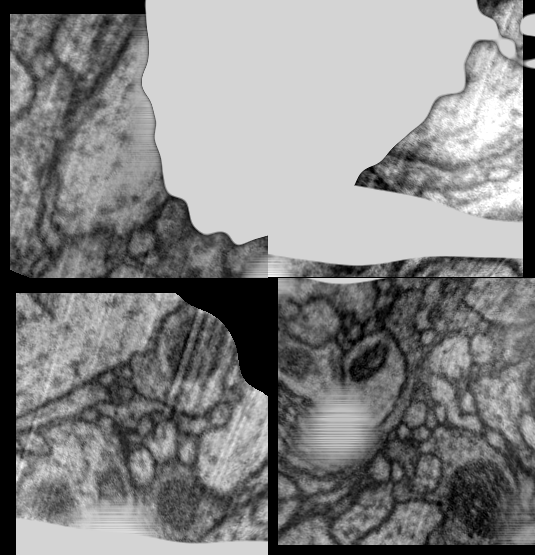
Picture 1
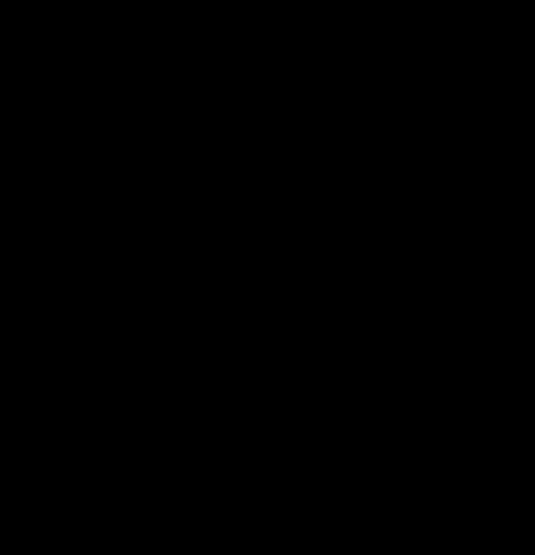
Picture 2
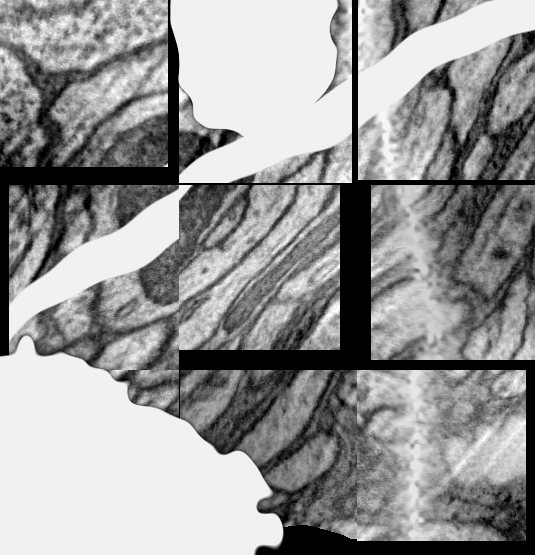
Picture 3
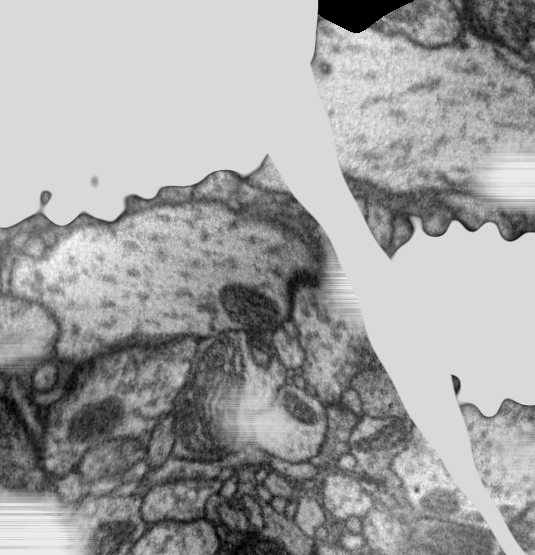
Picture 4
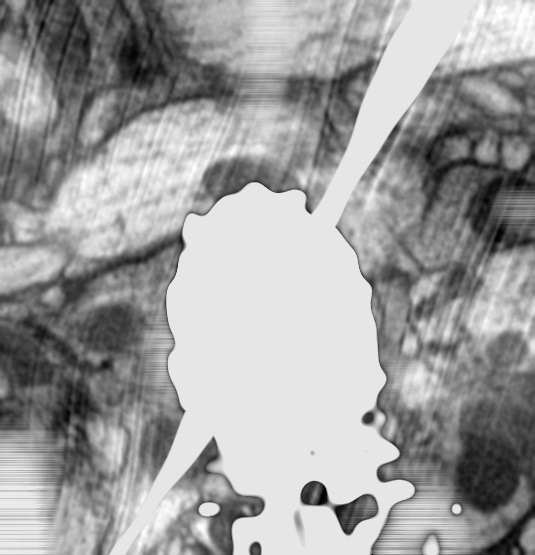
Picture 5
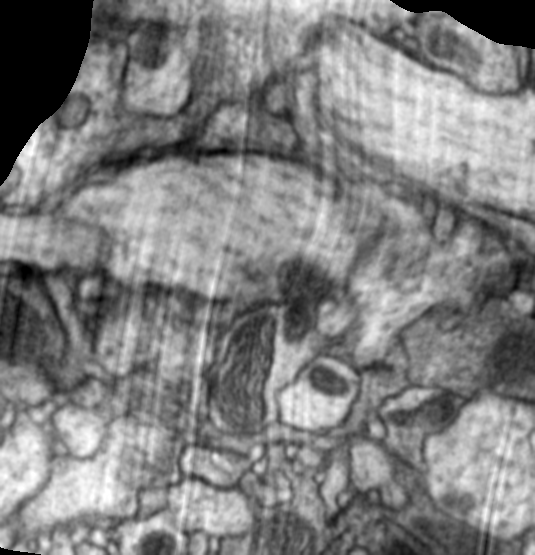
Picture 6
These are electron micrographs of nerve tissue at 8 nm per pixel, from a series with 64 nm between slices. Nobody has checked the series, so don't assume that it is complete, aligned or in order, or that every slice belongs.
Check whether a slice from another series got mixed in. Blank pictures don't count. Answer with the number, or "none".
3

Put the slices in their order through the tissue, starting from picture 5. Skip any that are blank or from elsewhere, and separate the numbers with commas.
5, 4, 6, 1

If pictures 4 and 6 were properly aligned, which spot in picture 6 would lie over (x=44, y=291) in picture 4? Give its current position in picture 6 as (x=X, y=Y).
(x=103, y=214)

